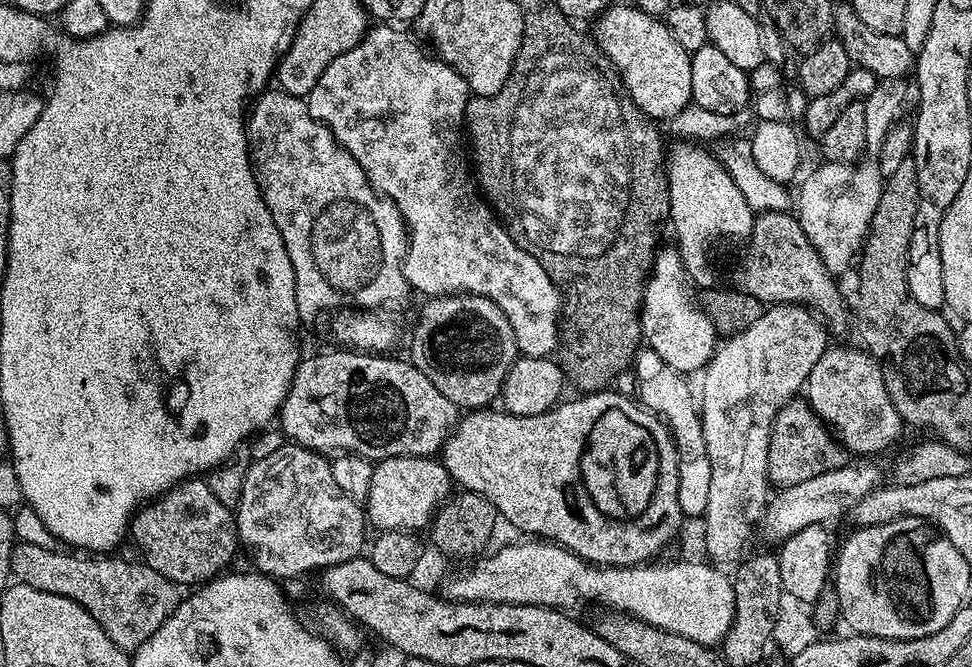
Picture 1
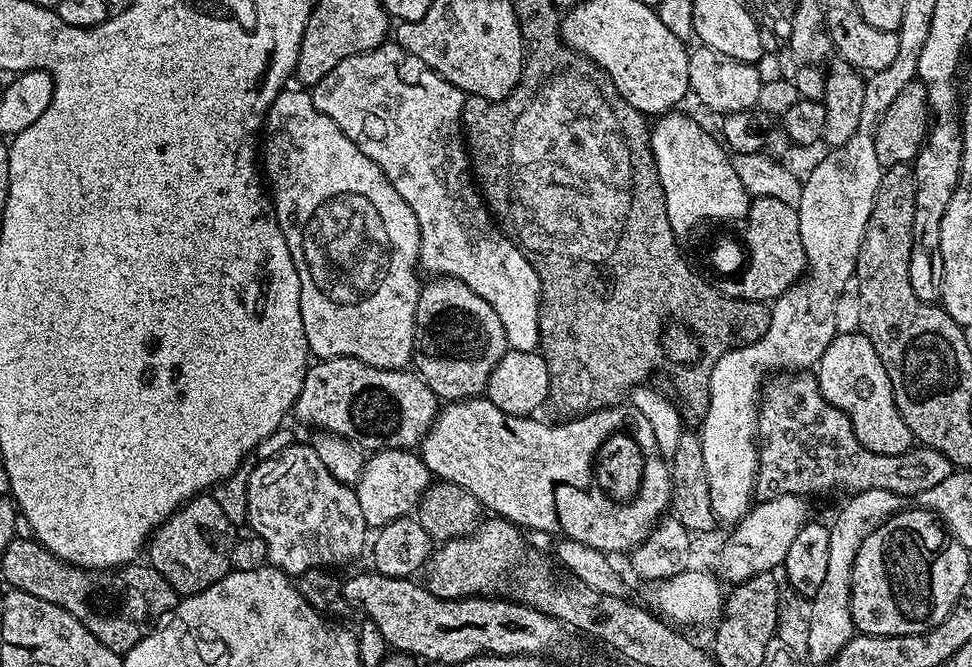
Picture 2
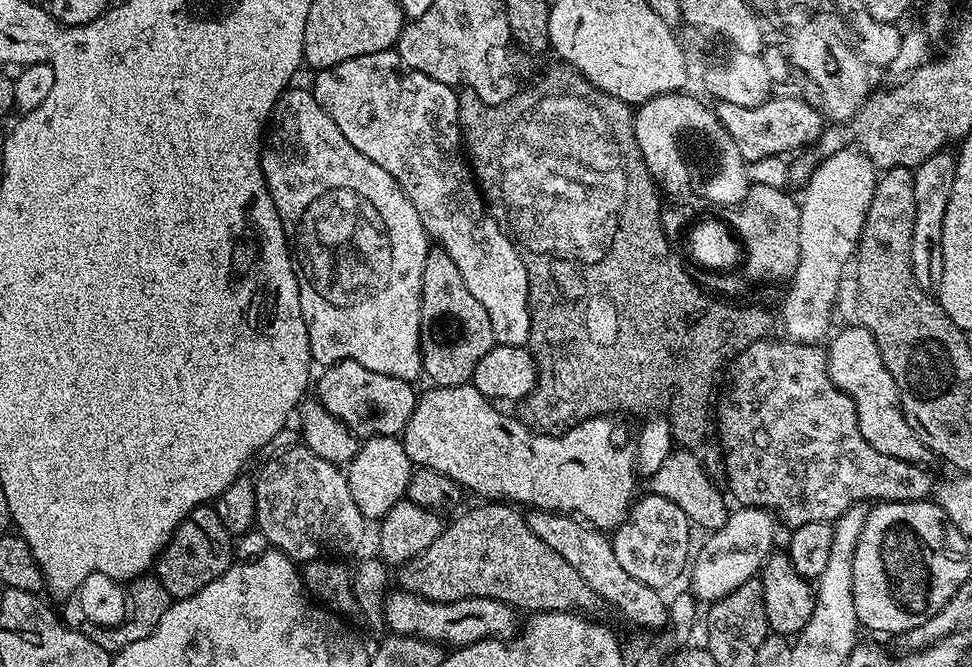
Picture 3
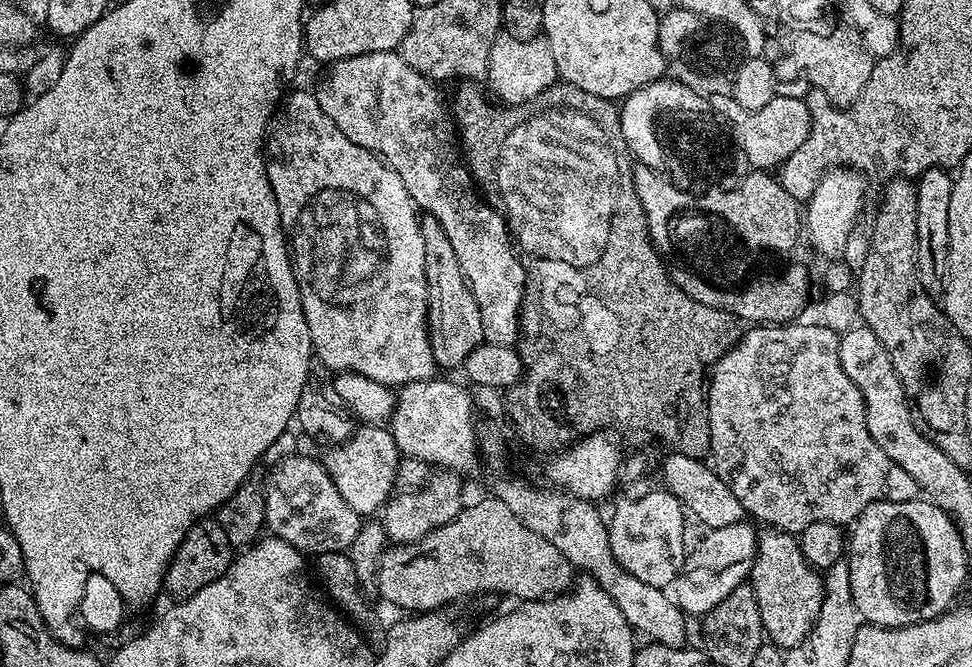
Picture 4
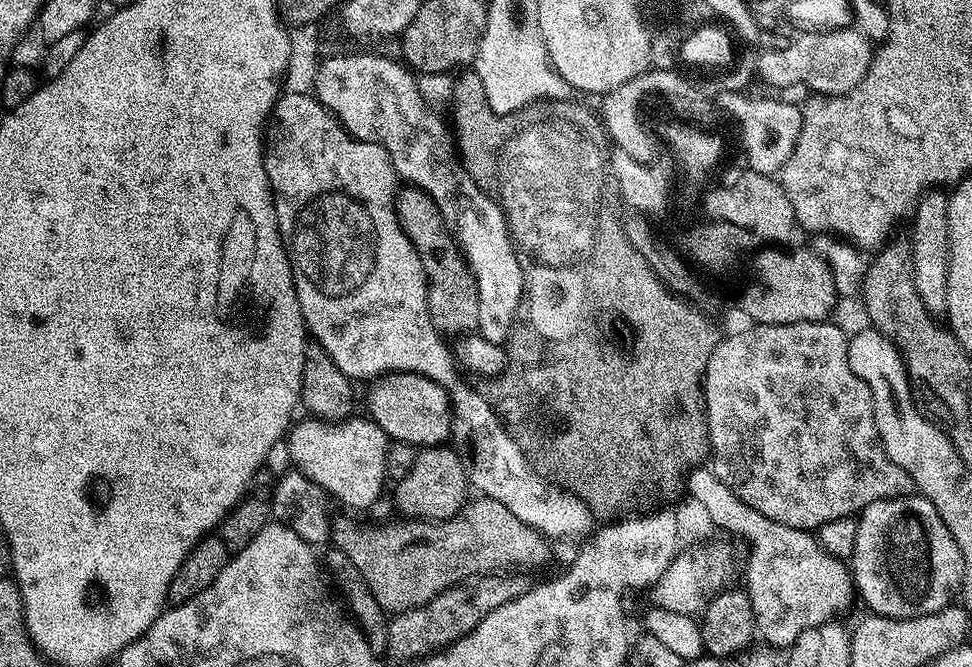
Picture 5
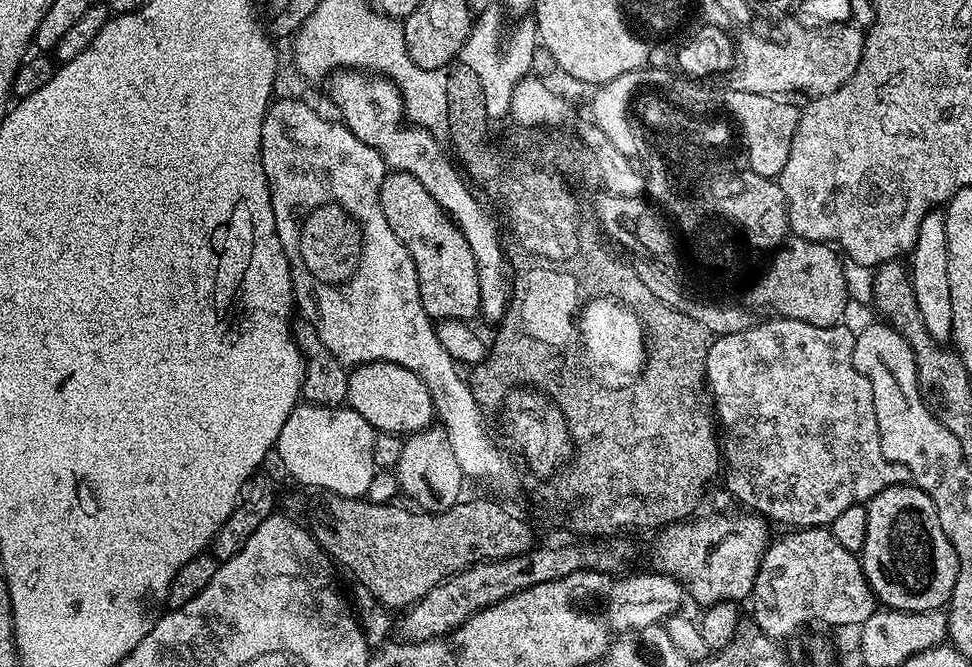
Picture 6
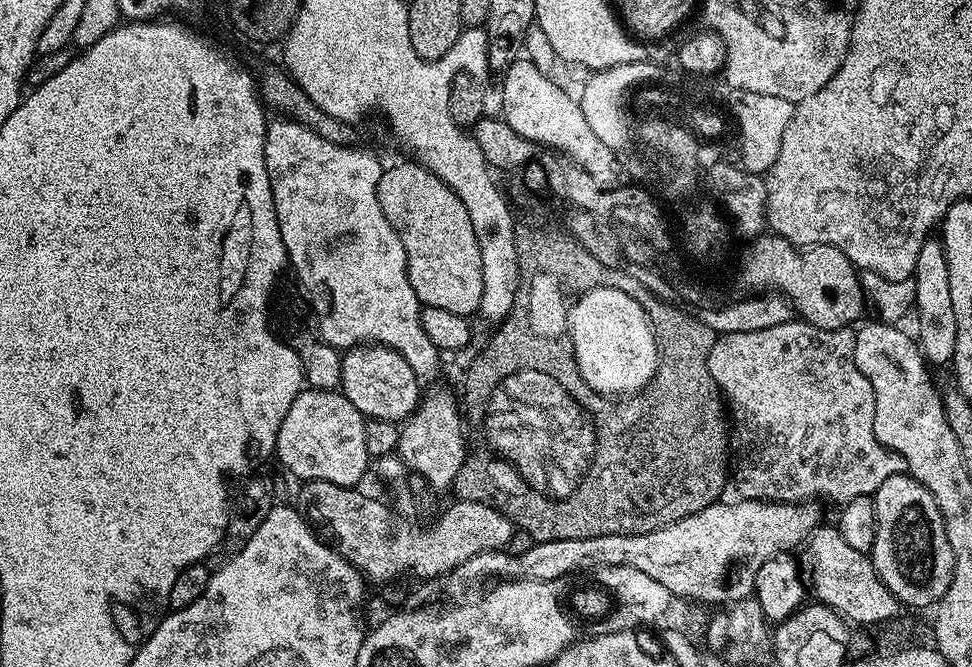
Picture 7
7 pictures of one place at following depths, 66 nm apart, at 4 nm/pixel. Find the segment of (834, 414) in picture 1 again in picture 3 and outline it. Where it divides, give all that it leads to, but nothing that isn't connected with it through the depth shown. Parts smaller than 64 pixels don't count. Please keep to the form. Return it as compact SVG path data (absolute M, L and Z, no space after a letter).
M853 326L842 329L834 336L831 337L832 345L827 345L826 348L828 376L854 402L862 438L866 438L866 442L870 442L870 446L874 446L874 450L879 450L882 454L890 454L908 464L923 465L924 459L929 459L930 456L928 447L918 438L918 434L914 434L910 422L906 422L898 386L890 370L886 370L882 354L878 354L878 342L874 342L874 334L870 334L870 330L865 328Z

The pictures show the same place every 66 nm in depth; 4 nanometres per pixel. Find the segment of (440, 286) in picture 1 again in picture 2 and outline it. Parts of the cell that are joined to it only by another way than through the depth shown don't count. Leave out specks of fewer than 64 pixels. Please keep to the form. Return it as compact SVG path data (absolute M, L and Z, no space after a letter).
M385 42L374 50L354 54L338 62L330 74L311 85L310 91L314 106L318 106L326 118L334 118L334 122L338 122L342 134L346 134L346 138L350 138L350 142L366 154L366 158L382 169L390 186L394 186L394 190L402 194L406 206L414 210L420 231L419 267L432 272L428 274L433 277L458 278L466 282L474 294L486 298L486 302L494 306L494 314L498 314L506 330L511 351L537 351L540 346L540 279L535 263L524 249L501 232L500 225L489 212L474 183L461 127L465 93L459 92L454 85L446 82L446 78L418 62L418 58L402 50L395 42Z

